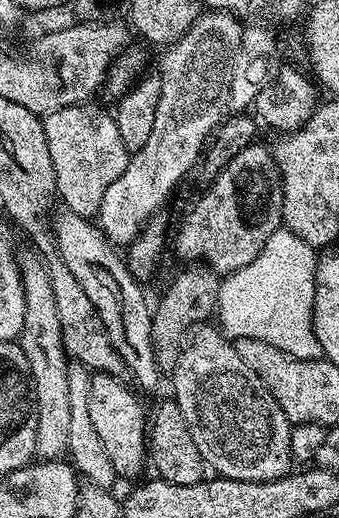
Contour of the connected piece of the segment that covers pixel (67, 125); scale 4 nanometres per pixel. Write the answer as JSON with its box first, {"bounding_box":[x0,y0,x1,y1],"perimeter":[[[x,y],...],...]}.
{"bounding_box":[43,106,130,218],"perimeter":[[[73,106],[54,110],[43,117],[46,146],[50,146],[50,162],[54,162],[56,196],[59,203],[74,214],[96,218],[100,215],[106,186],[111,186],[126,170],[130,153],[118,134],[118,126],[111,115],[92,106]]]}

